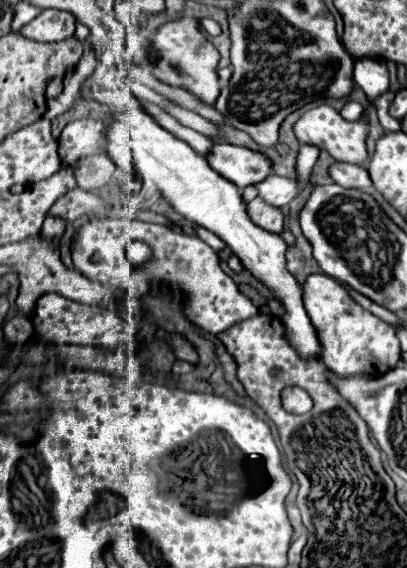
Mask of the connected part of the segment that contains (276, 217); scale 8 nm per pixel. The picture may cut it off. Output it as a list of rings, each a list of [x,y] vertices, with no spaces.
[[[260,197],[248,203],[248,215],[252,217],[252,221],[256,221],[256,225],[260,225],[262,229],[270,229],[272,233],[282,233],[284,229],[284,213],[278,207],[268,205]]]

